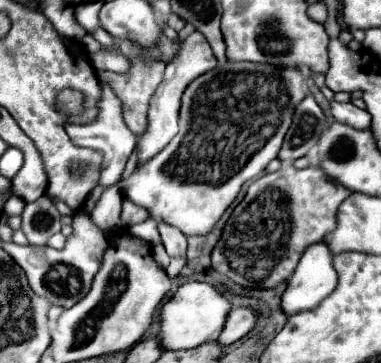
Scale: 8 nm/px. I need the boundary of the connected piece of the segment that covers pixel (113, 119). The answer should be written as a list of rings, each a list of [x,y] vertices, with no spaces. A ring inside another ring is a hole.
[[[102,83],[102,99],[100,99],[98,107],[100,107],[100,113],[98,113],[98,119],[94,123],[90,123],[90,125],[66,125],[66,133],[74,145],[92,147],[94,151],[102,153],[102,169],[100,169],[98,187],[110,187],[110,185],[120,181],[120,177],[124,173],[124,165],[128,161],[128,155],[136,147],[136,137],[132,137],[132,133],[128,133],[126,125],[122,121],[120,99],[104,83]]]

